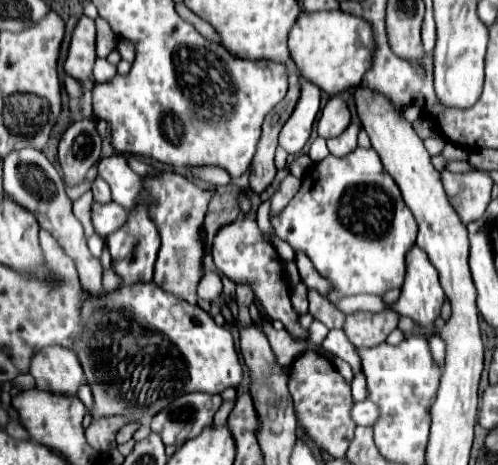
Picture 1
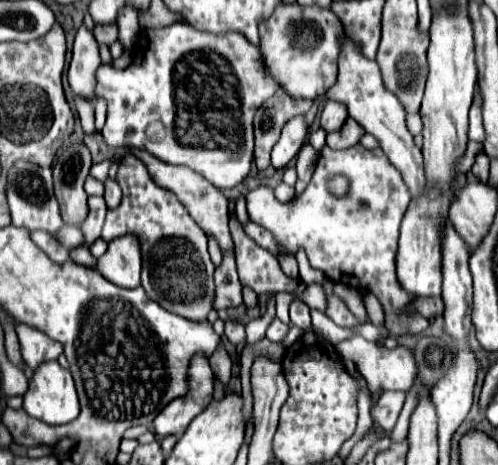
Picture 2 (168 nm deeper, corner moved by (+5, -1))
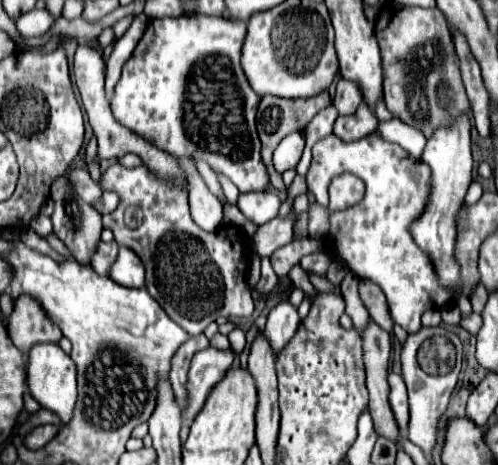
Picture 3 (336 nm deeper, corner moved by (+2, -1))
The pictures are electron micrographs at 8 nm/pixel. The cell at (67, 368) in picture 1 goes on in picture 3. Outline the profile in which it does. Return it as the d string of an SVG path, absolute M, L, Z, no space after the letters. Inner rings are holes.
M28 294L14 300L14 310L8 316L8 334L22 352L28 352L38 342L58 342L62 338L60 328L48 320L40 302Z

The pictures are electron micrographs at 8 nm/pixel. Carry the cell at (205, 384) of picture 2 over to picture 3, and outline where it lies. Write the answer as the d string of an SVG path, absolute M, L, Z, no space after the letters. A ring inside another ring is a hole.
M198 334L198 336L192 336L188 338L174 354L172 358L172 370L170 370L170 382L172 382L172 388L176 392L176 400L180 406L184 406L184 398L186 398L186 392L184 392L184 380L188 380L188 364L192 360L192 356L200 350L200 348L206 348L210 346L208 338L204 334Z

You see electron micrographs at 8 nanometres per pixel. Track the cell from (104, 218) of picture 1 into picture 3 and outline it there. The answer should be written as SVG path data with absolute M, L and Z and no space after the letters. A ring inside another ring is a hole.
M114 164L102 174L98 184L102 190L112 190L120 196L118 208L112 214L102 216L104 226L114 232L114 240L120 246L132 248L138 254L138 258L146 268L146 278L148 278L146 290L162 306L162 310L172 320L176 320L176 324L182 326L190 336L204 332L204 328L220 316L228 320L248 318L254 312L254 302L246 278L250 268L252 248L248 244L246 234L242 234L242 230L234 226L222 226L222 230L216 232L206 232L198 228L190 218L186 188L174 180L158 178L144 164L138 168L124 168L120 164Z

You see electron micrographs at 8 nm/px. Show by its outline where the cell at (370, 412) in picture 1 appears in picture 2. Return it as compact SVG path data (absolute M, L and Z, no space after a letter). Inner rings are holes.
M385 392L385 394L381 394L381 398L371 408L373 424L377 424L379 428L383 428L389 434L393 430L397 418L399 418L403 402L405 402L403 392Z

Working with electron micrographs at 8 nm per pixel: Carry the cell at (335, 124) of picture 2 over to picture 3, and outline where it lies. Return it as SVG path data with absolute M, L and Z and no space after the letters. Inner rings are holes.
M340 78L338 80L338 86L336 86L336 94L334 94L334 106L340 114L350 114L350 112L356 112L356 108L360 106L360 102L364 100L362 92L360 92L360 86L352 80L346 80L346 78Z

